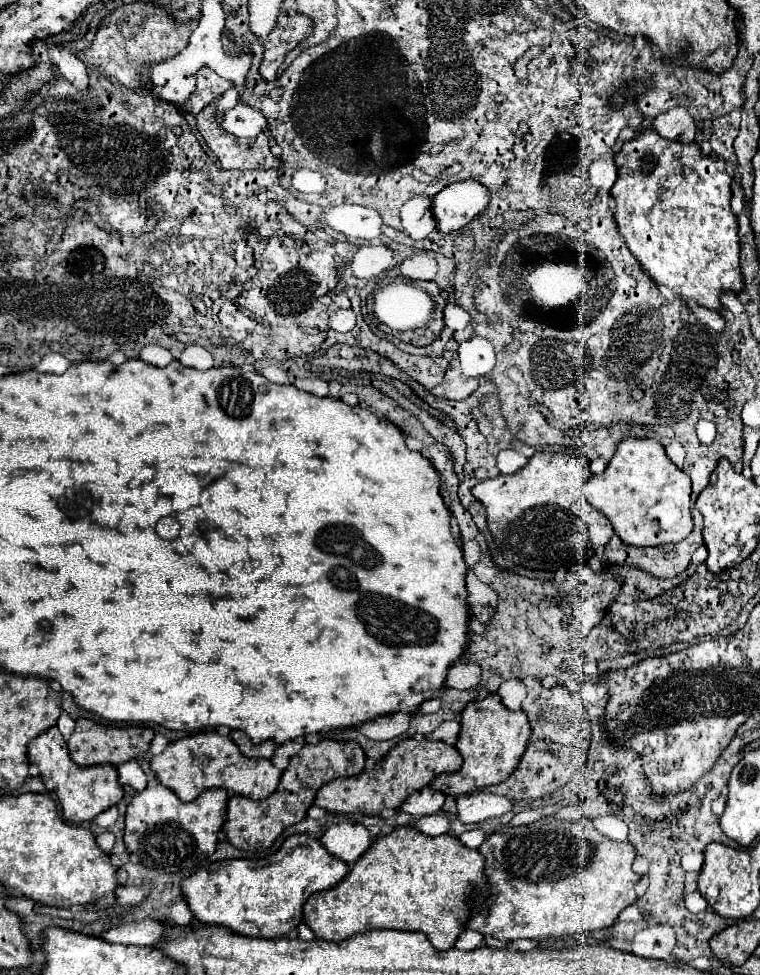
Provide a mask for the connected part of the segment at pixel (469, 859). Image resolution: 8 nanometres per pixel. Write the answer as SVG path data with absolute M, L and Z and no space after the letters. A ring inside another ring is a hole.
M397 826L393 832L375 838L369 850L353 862L351 870L339 884L311 894L303 906L303 922L313 930L315 938L331 942L341 942L357 932L367 932L373 928L393 928L423 932L435 950L449 950L469 922L465 898L481 880L485 882L483 856L479 850L461 846L459 840L449 834L429 838L413 826Z

